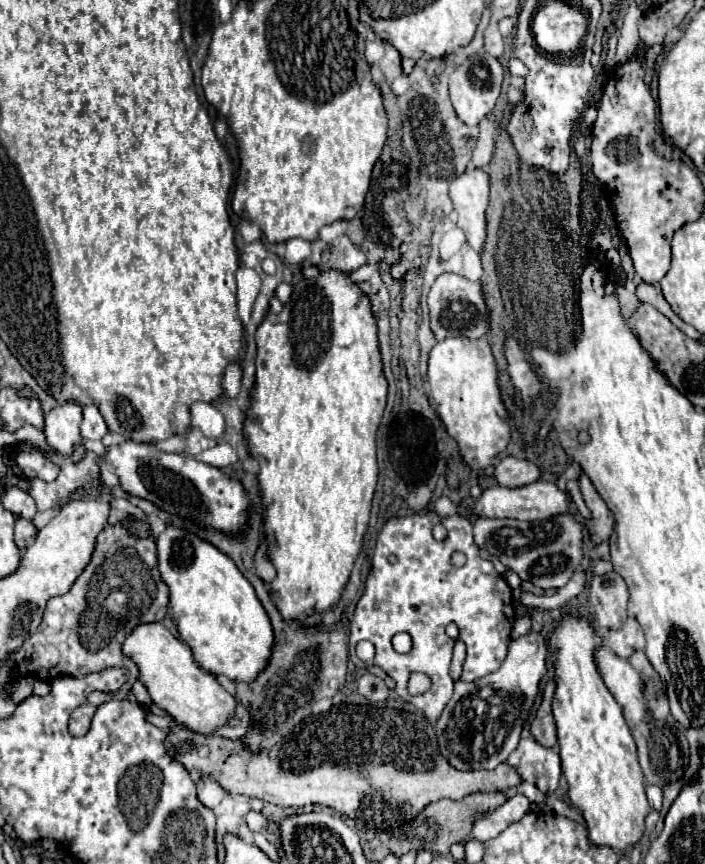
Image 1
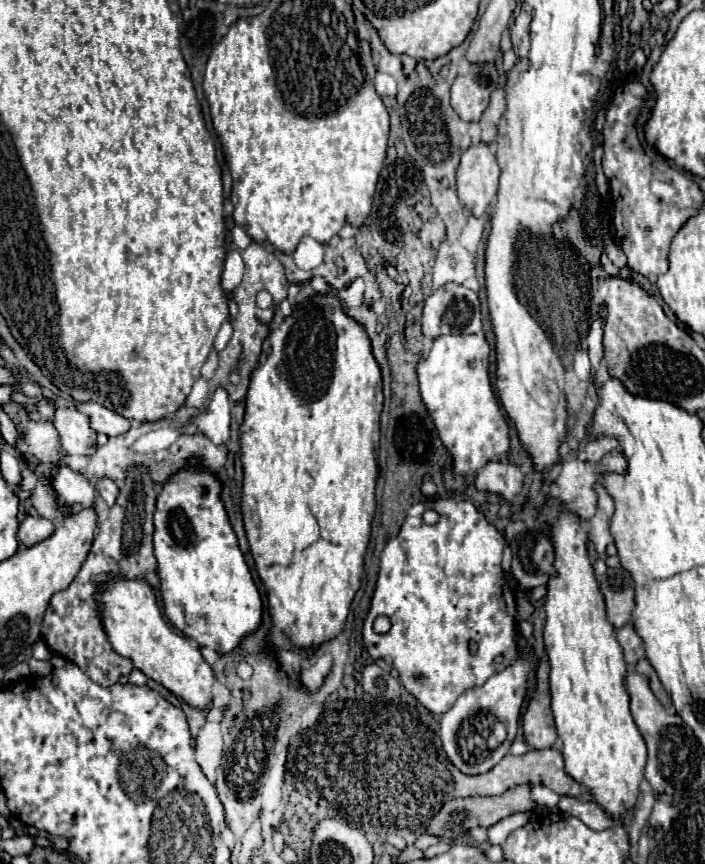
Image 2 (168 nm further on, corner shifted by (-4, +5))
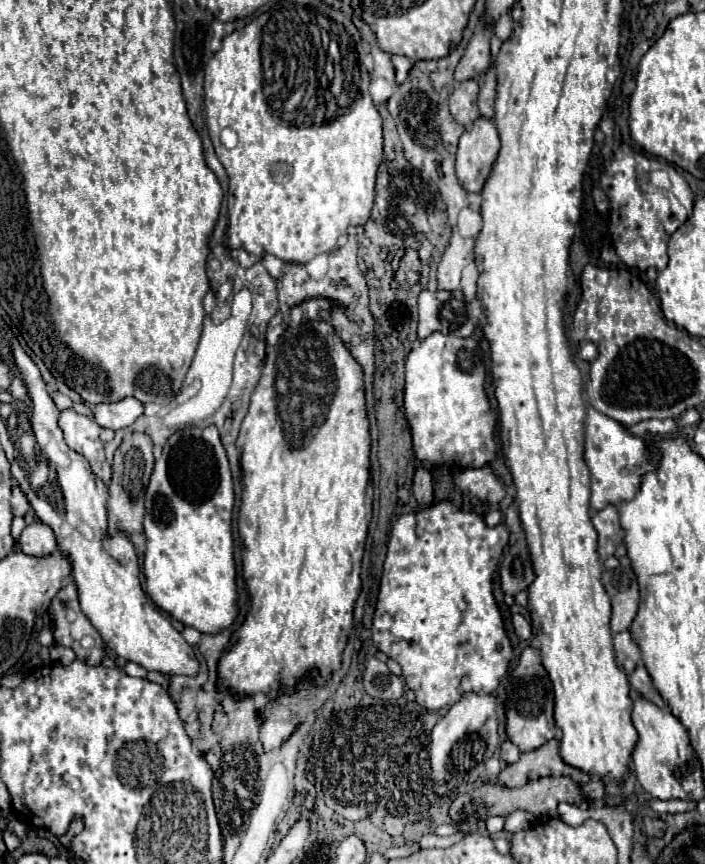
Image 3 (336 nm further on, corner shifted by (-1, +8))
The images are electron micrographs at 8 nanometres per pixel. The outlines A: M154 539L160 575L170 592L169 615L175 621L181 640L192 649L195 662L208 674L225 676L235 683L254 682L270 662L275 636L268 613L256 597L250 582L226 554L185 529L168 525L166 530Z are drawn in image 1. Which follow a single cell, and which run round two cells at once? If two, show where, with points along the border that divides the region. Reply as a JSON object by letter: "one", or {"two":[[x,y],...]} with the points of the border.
{"A":"one"}

